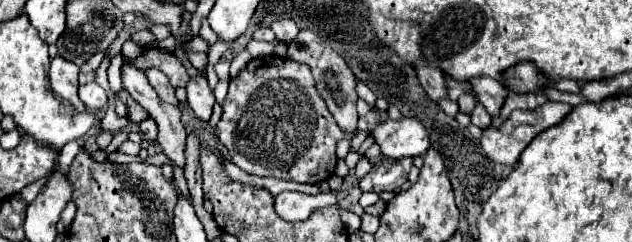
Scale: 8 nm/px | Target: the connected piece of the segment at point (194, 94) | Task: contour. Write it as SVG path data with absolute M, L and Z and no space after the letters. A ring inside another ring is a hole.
M194 76L188 80L186 84L186 92L188 92L188 104L194 110L198 120L208 120L212 114L212 106L214 106L214 94L206 82L204 76Z

